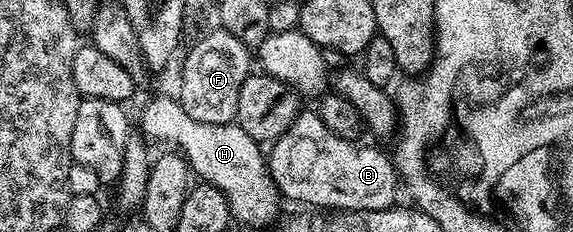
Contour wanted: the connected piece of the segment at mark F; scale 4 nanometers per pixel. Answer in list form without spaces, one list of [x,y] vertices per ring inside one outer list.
[[[214,28],[183,58],[183,75],[179,78],[177,100],[201,124],[234,122],[241,96],[241,84],[253,72],[252,51],[228,30]]]

